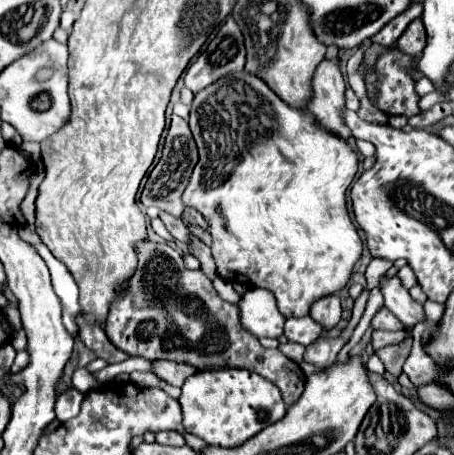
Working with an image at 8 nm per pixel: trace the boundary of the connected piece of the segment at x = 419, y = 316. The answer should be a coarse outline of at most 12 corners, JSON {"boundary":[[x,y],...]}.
{"boundary":[[381,277],[385,307],[413,329],[425,319],[397,277]]}

